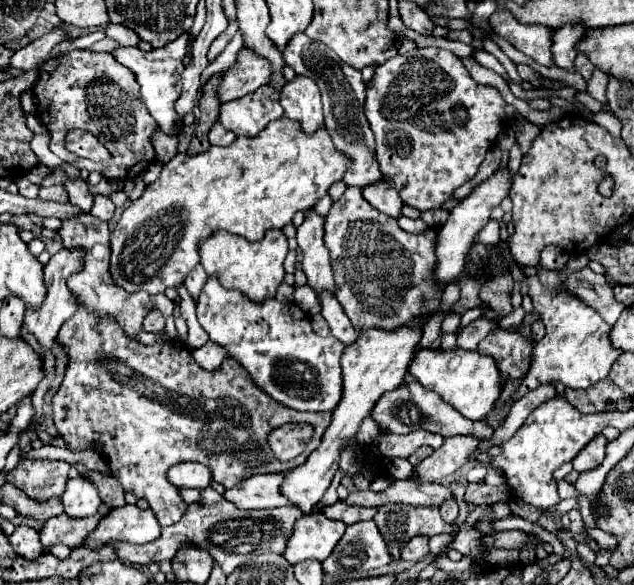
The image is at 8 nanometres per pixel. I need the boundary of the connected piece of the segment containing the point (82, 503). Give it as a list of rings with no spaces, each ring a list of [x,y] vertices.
[[[69,478],[65,494],[61,496],[65,512],[71,518],[85,518],[85,516],[95,516],[97,508],[101,506],[101,498],[93,486],[87,484],[87,480],[79,478]]]

